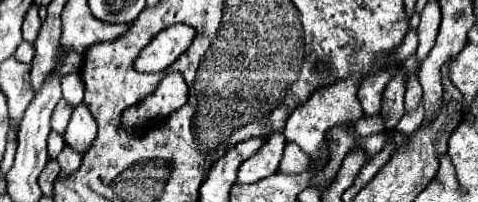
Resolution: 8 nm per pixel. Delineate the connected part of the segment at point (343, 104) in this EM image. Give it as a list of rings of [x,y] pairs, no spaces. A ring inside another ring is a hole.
[[[354,74],[354,76],[348,76],[346,80],[342,82],[336,82],[334,86],[326,86],[326,88],[320,88],[316,90],[308,102],[300,104],[288,118],[286,122],[286,130],[284,130],[284,136],[286,136],[286,142],[294,142],[298,144],[308,156],[312,158],[322,158],[326,156],[326,148],[324,148],[324,136],[330,128],[338,126],[338,124],[344,124],[350,120],[350,110],[354,110],[354,122],[364,116],[364,110],[356,98],[356,92],[358,92],[358,86],[362,82],[362,76],[360,74]]]

